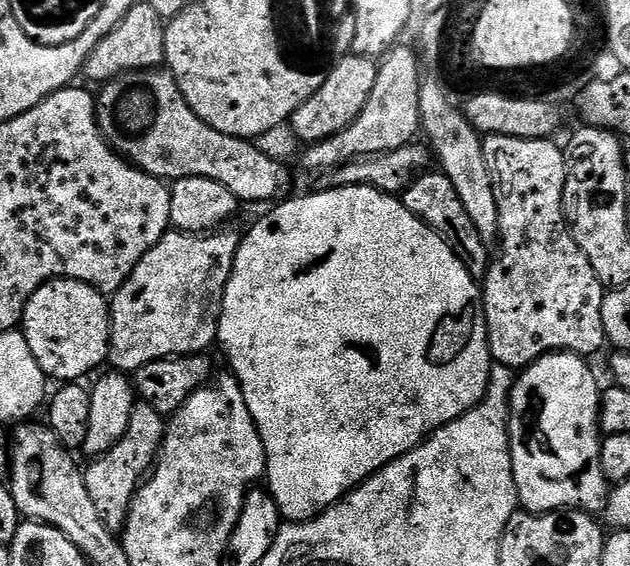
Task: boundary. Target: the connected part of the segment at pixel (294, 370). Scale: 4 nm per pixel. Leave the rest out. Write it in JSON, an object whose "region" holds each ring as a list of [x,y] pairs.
{"region":[[[339,186],[321,188],[318,194],[305,194],[302,198],[284,202],[277,204],[282,206],[274,205],[274,210],[263,215],[250,228],[249,235],[246,233],[241,239],[231,280],[223,296],[217,342],[229,357],[232,377],[241,385],[245,403],[263,440],[267,489],[277,501],[282,519],[295,523],[318,518],[365,479],[384,466],[394,465],[399,456],[414,450],[430,434],[474,410],[489,390],[491,359],[483,290],[478,279],[469,275],[459,256],[451,252],[449,245],[426,222],[407,212],[400,197],[386,194],[374,186]]]}

